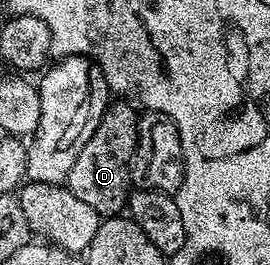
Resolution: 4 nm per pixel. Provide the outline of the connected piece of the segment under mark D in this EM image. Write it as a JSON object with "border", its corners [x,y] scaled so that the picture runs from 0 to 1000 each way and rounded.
{"border":[[[422,381],[407,408],[363,449],[363,468],[319,509],[296,592],[267,623],[241,702],[259,709],[296,758],[341,774],[367,819],[422,819],[437,792],[470,777],[470,747],[489,721],[481,683],[481,596],[496,589],[496,551],[511,528],[511,434],[478,404],[478,385]]]}

